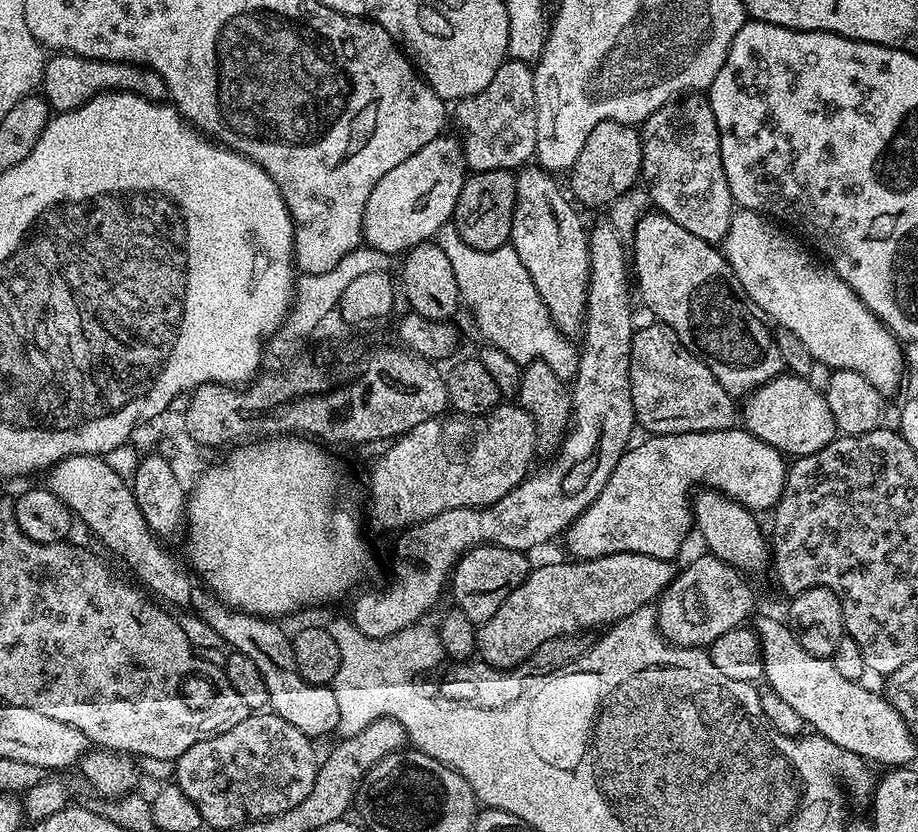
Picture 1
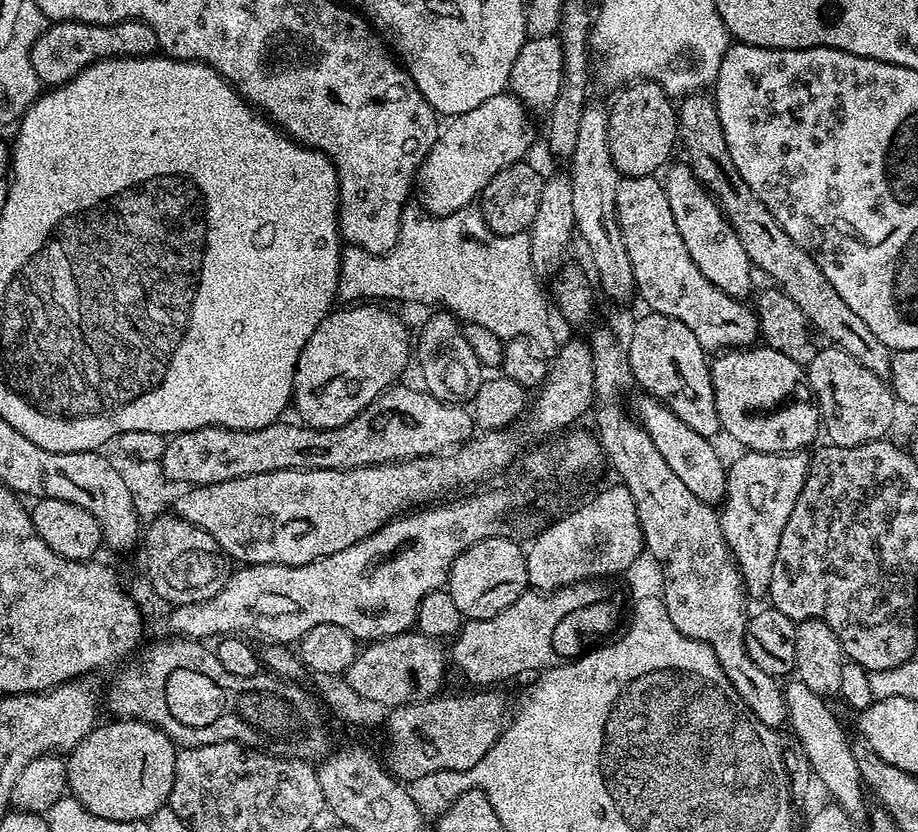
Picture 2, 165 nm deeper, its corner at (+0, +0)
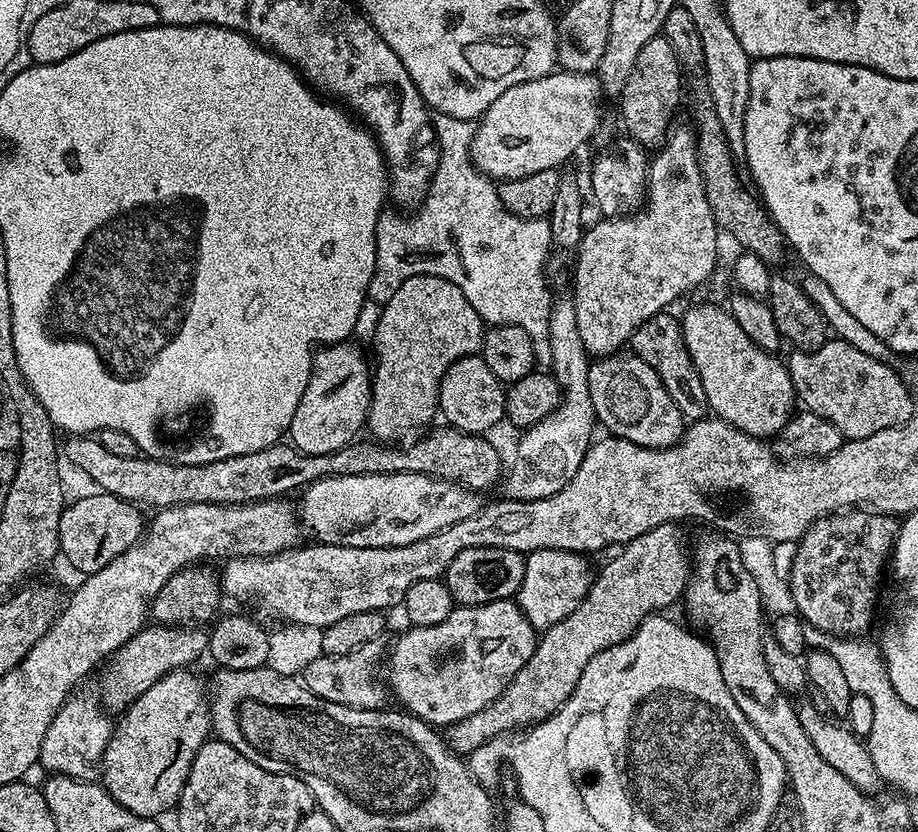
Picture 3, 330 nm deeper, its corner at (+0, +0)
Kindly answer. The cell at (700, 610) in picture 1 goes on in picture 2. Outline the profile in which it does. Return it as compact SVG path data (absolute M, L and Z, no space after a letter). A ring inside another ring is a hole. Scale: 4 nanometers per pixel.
M744 450L741 453L726 468L728 481L718 512L720 529L747 595L763 597L770 586L770 574L774 574L774 558L778 554L778 542L782 542L782 530L786 530L794 502L798 502L810 460L807 455L804 457L803 451Z

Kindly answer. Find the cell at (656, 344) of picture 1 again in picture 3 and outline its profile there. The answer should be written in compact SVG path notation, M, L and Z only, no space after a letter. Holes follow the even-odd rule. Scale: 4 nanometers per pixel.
M665 310L644 320L642 326L638 326L638 330L632 335L630 348L635 355L642 358L642 362L646 362L646 366L655 370L685 421L703 420L710 412L706 390L702 390L702 378L698 378L698 370L686 350L684 336L680 332L680 320L672 317L672 314Z

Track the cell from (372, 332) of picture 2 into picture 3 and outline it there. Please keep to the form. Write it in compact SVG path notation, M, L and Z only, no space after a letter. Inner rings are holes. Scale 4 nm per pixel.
M345 342L343 344L330 344L321 347L319 351L315 353L312 357L312 373L310 378L306 382L306 390L302 394L302 402L298 402L298 410L294 410L294 418L290 422L288 431L286 433L287 439L290 441L292 447L297 448L302 454L307 456L325 456L326 454L334 454L338 450L347 448L349 444L353 443L357 439L356 436L368 423L368 407L372 401L372 374L370 371L370 360L364 357L364 352L360 348L355 348L352 342Z

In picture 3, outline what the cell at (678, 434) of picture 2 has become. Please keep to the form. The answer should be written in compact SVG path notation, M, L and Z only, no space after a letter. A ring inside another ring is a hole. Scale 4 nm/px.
M613 354L593 359L588 366L590 382L590 402L596 411L596 419L601 425L608 427L613 436L621 436L623 440L634 442L647 448L669 448L684 437L686 421L678 406L670 398L668 391L662 386L658 374L642 358L635 354Z

